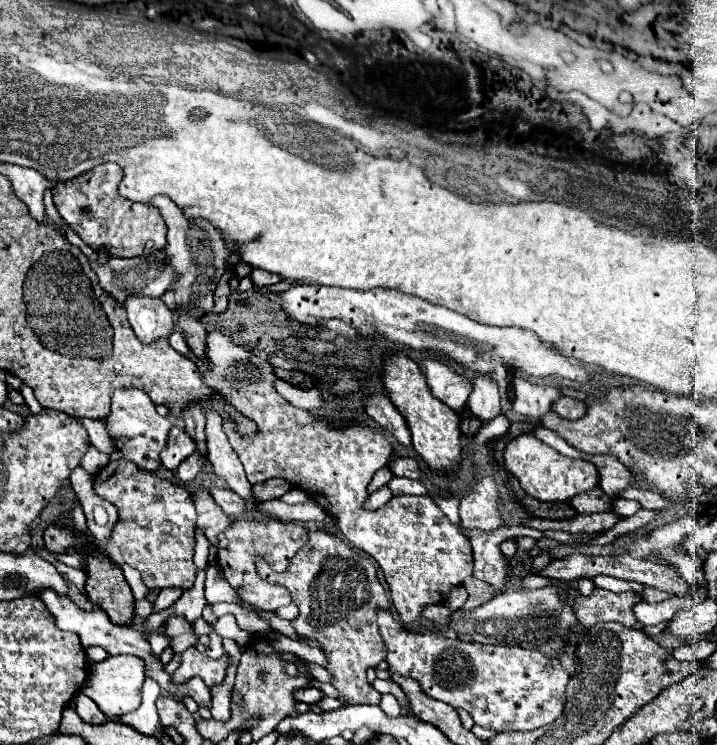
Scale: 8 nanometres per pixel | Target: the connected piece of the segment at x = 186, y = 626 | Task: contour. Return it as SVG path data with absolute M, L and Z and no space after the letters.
M170 615L164 621L162 635L170 639L170 647L174 649L174 655L182 655L188 647L198 643L198 635L192 631L192 623L180 615Z

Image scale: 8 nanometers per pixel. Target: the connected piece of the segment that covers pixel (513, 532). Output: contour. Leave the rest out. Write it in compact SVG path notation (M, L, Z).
M502 525L491 532L464 529L464 533L472 547L474 577L486 581L498 593L506 589L506 573L508 573L508 565L510 565L510 559L504 557L500 551L500 544L508 537L516 537L516 535L532 535L532 537L542 539L540 531L515 525Z

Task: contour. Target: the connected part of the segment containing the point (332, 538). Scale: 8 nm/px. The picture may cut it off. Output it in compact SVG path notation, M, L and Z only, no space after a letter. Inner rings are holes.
M312 531L308 543L292 557L284 573L270 569L262 557L256 557L256 569L264 581L282 585L292 593L292 601L300 609L300 615L292 625L298 635L320 641L330 663L328 671L336 677L332 685L340 695L350 699L354 705L378 705L380 693L376 693L376 689L366 681L366 669L376 667L386 659L384 639L376 623L376 607L390 611L390 601L376 577L372 559L332 533Z

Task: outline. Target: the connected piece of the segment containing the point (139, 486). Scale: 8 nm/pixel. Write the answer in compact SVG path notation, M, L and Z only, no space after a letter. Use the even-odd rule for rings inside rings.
M116 459L94 475L94 491L118 509L118 521L108 541L110 559L140 571L148 589L192 589L196 577L196 565L192 561L196 507L188 487L140 471L126 459Z

